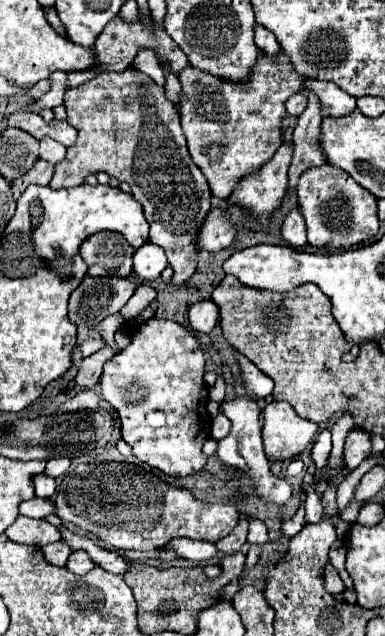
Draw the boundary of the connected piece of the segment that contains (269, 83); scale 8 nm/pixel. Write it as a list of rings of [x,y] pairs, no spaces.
[[[280,51],[276,57],[258,57],[256,65],[250,69],[250,75],[242,83],[224,81],[216,75],[204,73],[196,67],[186,67],[178,75],[182,93],[178,97],[178,113],[184,129],[184,137],[188,141],[188,151],[194,163],[200,167],[204,177],[208,179],[210,191],[214,197],[228,199],[232,195],[232,189],[250,173],[256,173],[262,169],[264,163],[272,159],[276,149],[282,143],[282,119],[286,113],[286,101],[294,93],[304,89],[304,81],[308,77],[300,77],[300,73],[294,69],[290,55],[286,51]]]

